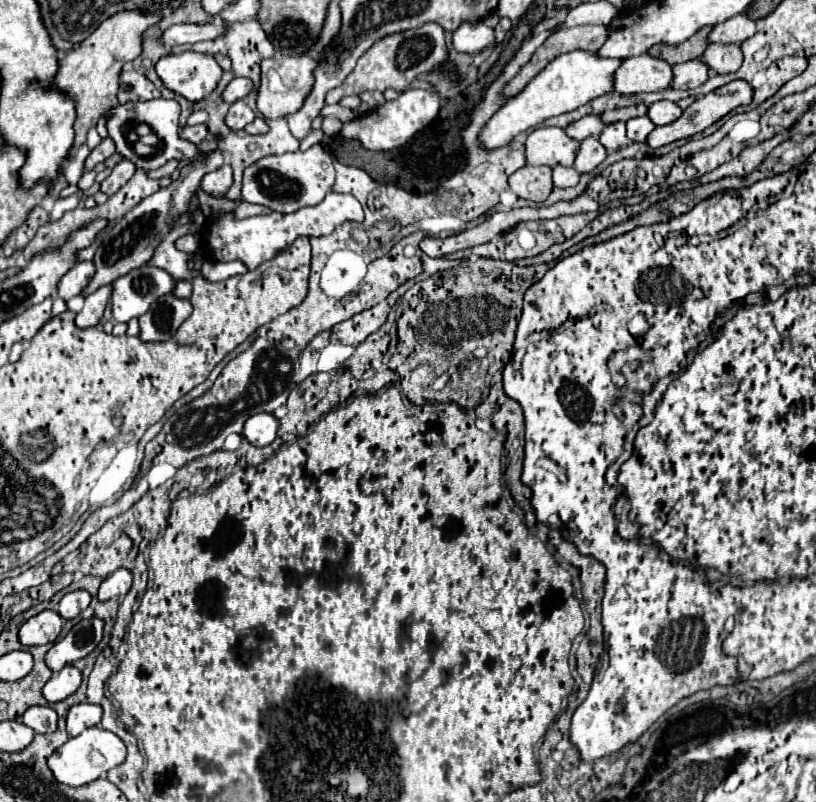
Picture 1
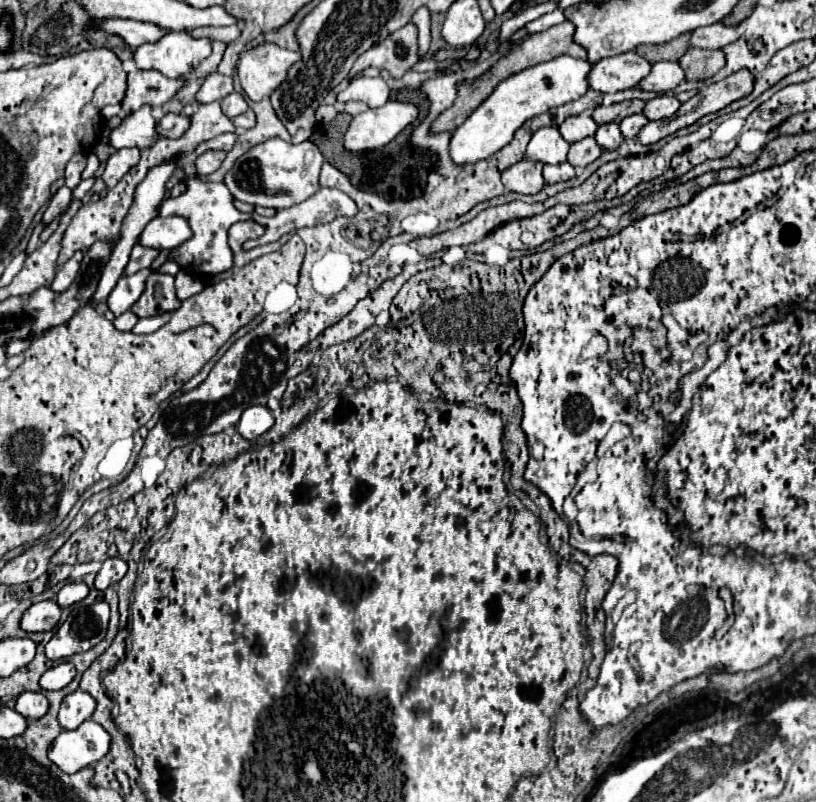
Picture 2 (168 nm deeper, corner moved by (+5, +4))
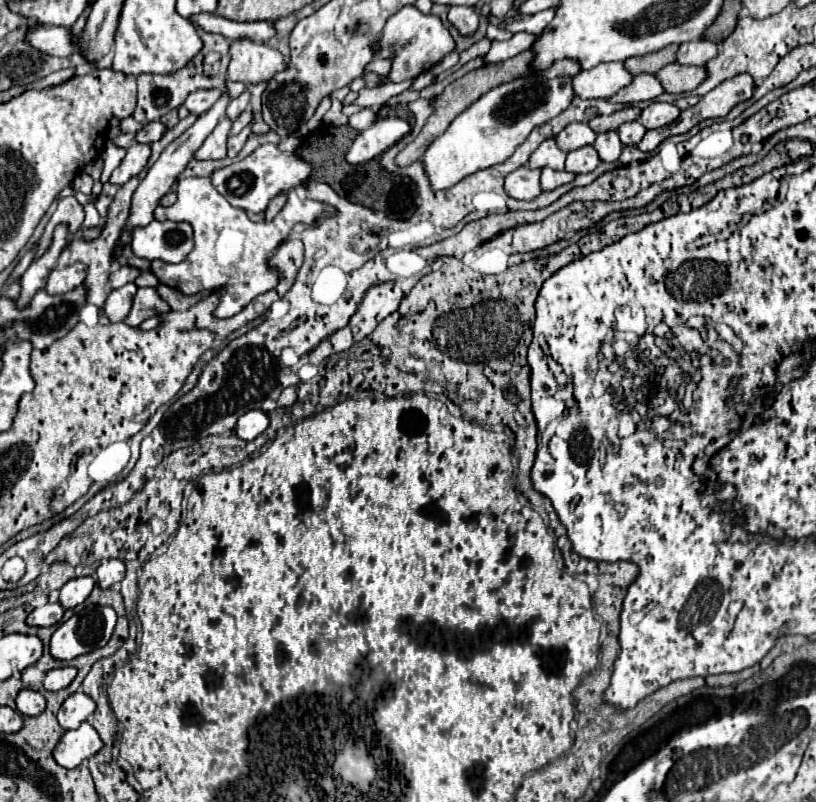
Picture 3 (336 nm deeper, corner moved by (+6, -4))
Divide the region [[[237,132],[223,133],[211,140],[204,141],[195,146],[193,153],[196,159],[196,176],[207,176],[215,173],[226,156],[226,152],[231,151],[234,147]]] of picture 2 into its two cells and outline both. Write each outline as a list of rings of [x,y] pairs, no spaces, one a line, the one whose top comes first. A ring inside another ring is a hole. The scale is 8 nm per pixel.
[[[237,132],[223,133],[211,140],[199,143],[199,145],[195,146],[193,153],[195,153],[195,157],[200,157],[200,155],[203,155],[203,153],[208,152],[229,152],[231,151],[231,148],[234,147],[237,137]]]
[[[214,151],[203,153],[200,157],[196,159],[196,176],[207,176],[211,173],[215,173],[225,159],[226,152],[223,151]]]

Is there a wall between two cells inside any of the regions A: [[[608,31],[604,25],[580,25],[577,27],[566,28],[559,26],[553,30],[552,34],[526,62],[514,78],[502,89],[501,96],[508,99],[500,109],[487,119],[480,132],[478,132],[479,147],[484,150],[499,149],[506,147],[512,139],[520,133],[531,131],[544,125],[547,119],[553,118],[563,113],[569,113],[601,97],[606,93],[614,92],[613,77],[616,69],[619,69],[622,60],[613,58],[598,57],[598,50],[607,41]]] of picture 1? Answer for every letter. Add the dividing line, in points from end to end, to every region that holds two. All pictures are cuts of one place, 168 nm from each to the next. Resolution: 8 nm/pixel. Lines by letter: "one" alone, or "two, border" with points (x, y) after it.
A: two, border (597, 54), (578, 49), (563, 52), (550, 60), (516, 94), (508, 99)

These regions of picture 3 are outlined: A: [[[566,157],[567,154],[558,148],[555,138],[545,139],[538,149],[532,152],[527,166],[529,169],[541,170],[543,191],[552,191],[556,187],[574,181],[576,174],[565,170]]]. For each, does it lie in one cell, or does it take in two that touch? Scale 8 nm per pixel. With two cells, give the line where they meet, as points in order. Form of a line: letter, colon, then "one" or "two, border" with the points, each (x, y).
A: two, border (540, 169), (544, 166), (549, 166), (555, 170), (564, 170)

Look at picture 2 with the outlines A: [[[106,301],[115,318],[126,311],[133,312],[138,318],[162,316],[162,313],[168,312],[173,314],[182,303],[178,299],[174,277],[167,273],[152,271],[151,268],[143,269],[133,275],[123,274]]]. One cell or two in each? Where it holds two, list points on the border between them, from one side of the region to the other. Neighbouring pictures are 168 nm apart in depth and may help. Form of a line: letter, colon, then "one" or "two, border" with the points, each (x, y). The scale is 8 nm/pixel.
A: two, border (152, 271), (146, 279), (144, 289), (132, 304), (130, 310)

